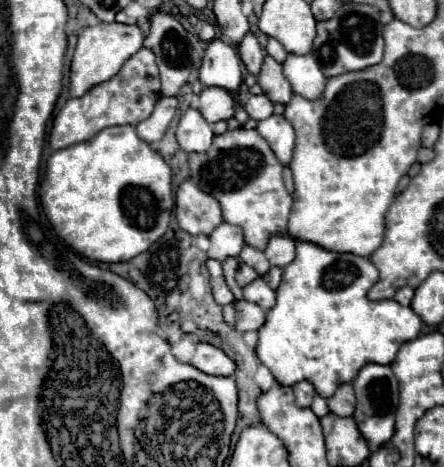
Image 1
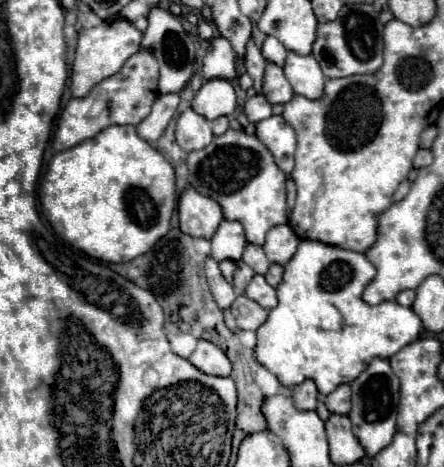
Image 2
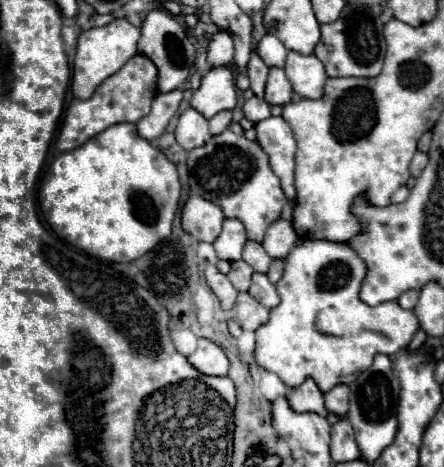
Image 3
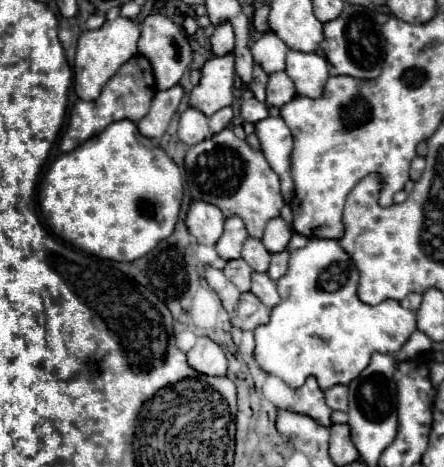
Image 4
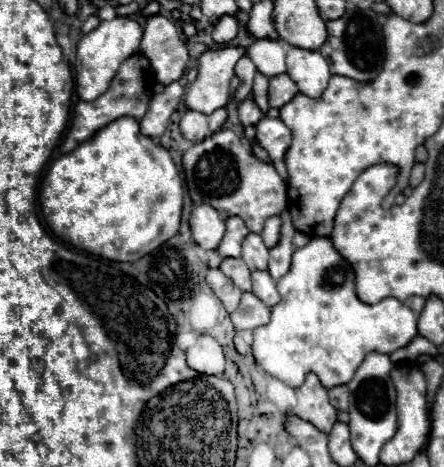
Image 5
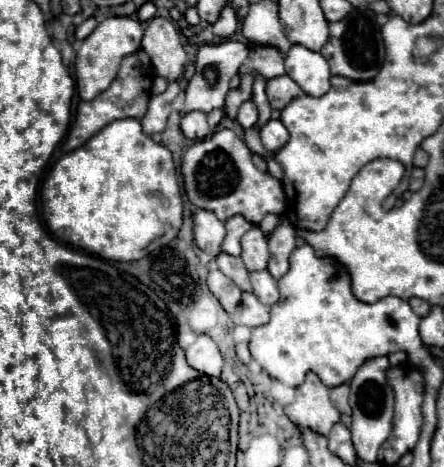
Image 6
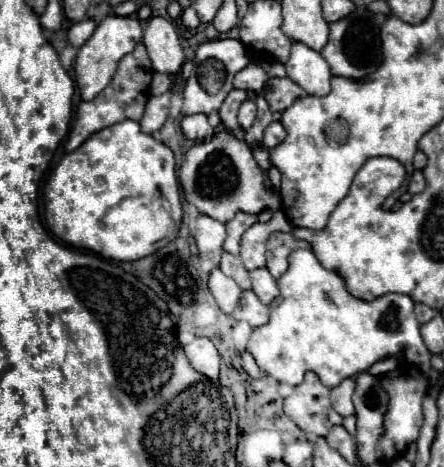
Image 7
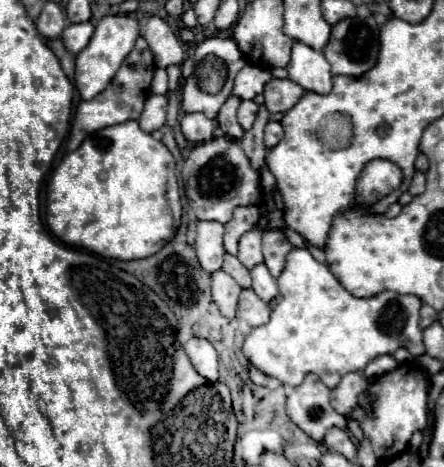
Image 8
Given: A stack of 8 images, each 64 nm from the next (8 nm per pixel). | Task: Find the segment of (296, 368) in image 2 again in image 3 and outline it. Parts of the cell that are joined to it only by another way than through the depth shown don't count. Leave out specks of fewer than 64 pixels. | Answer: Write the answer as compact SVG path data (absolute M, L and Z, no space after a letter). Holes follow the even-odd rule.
M304 240L302 246L290 250L286 258L284 276L278 280L276 290L280 304L270 310L270 320L256 330L256 362L282 378L290 388L300 386L306 378L314 378L322 392L328 392L336 384L352 384L370 364L374 354L396 354L406 348L418 330L418 318L412 310L404 310L398 302L384 302L368 306L358 298L364 270L362 260L348 248L348 244L328 240ZM304 332L322 332L336 340L304 340Z

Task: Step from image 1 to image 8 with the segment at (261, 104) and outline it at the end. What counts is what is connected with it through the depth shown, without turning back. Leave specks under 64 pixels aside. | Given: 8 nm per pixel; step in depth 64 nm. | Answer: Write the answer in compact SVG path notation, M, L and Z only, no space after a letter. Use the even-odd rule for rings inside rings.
M242 100L240 108L238 108L238 122L244 130L252 128L254 120L258 116L258 104L254 100Z

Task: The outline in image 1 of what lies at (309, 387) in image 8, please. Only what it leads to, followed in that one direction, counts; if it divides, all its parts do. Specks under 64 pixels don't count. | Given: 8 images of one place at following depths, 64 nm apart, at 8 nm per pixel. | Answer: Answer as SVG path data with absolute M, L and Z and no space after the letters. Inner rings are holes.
M304 380L304 382L294 384L294 396L296 396L296 404L300 408L310 408L316 392L314 392L314 386L308 380Z

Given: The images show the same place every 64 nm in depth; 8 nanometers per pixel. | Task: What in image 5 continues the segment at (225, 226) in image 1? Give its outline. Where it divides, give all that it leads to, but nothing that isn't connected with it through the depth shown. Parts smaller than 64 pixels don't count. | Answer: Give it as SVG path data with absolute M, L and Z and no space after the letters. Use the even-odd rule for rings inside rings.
M230 216L226 220L226 234L218 246L218 252L226 258L226 256L234 256L234 258L240 258L240 246L242 246L242 240L244 236L248 234L248 226L244 224L242 218L238 216Z

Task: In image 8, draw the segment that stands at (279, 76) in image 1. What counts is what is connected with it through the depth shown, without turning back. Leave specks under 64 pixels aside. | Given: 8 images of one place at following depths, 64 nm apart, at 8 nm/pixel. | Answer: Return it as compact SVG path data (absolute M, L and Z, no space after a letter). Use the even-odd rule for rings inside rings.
M272 78L264 88L266 108L268 108L270 114L288 112L302 96L304 96L304 90L292 80L276 80L276 78Z

